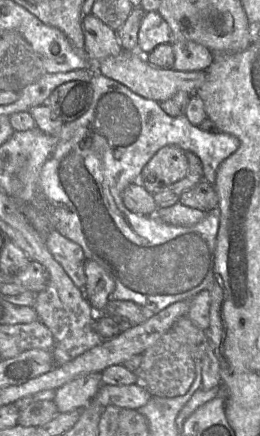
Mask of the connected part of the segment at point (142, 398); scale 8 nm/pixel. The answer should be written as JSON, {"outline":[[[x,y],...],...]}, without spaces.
{"outline":[[[102,384],[95,398],[104,407],[114,405],[121,408],[137,410],[145,406],[152,398],[152,395],[137,384],[122,386]]]}

